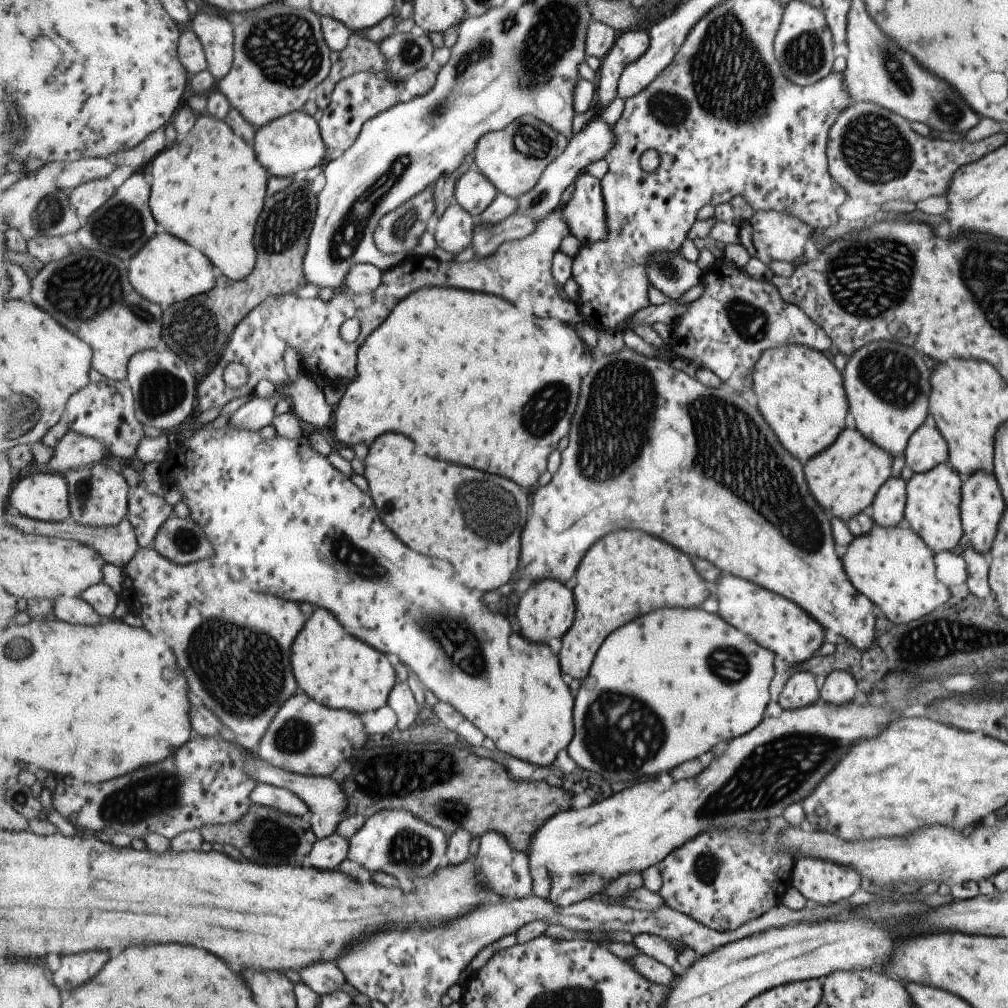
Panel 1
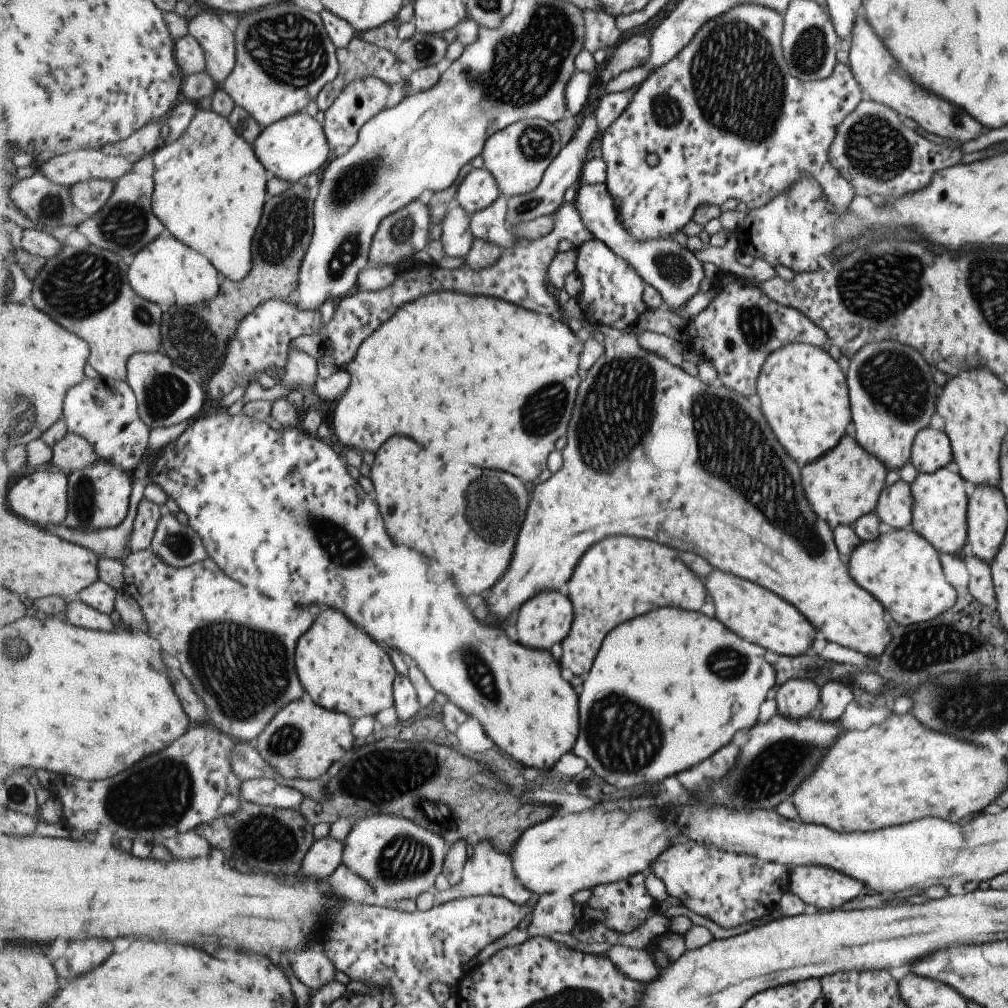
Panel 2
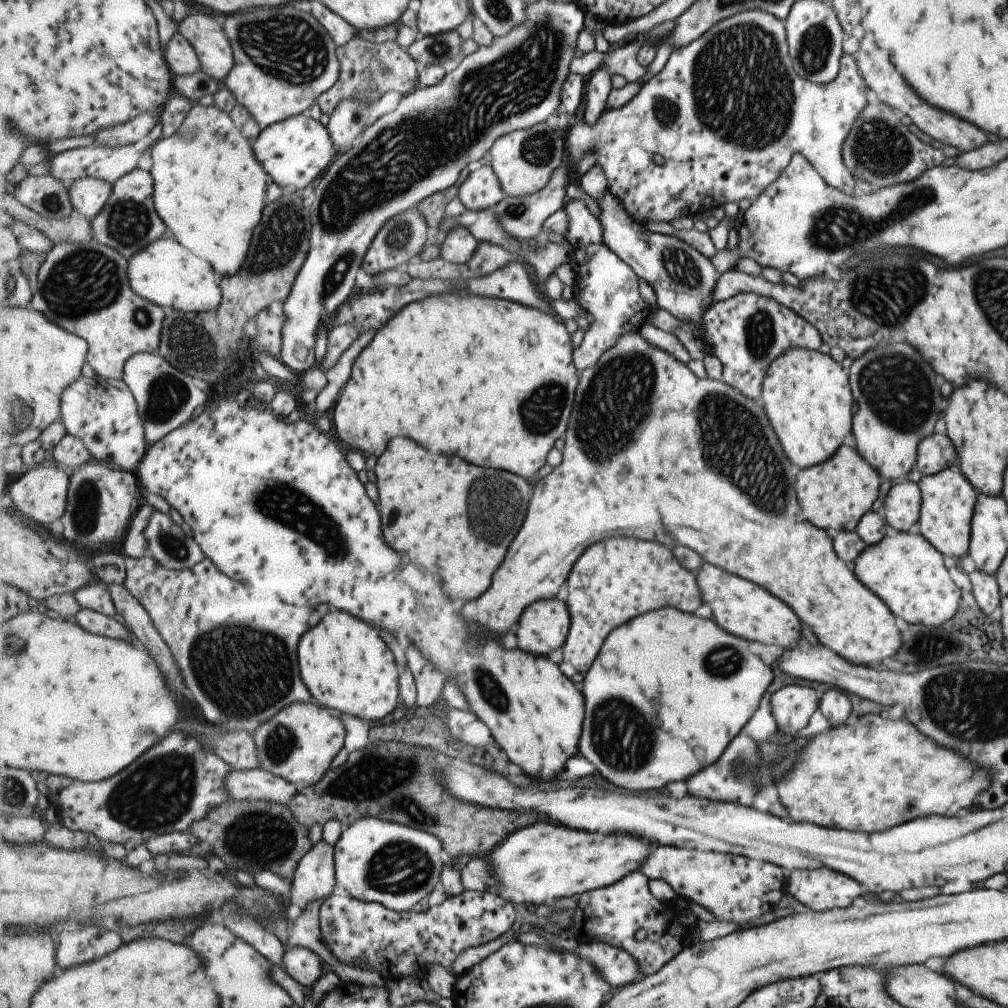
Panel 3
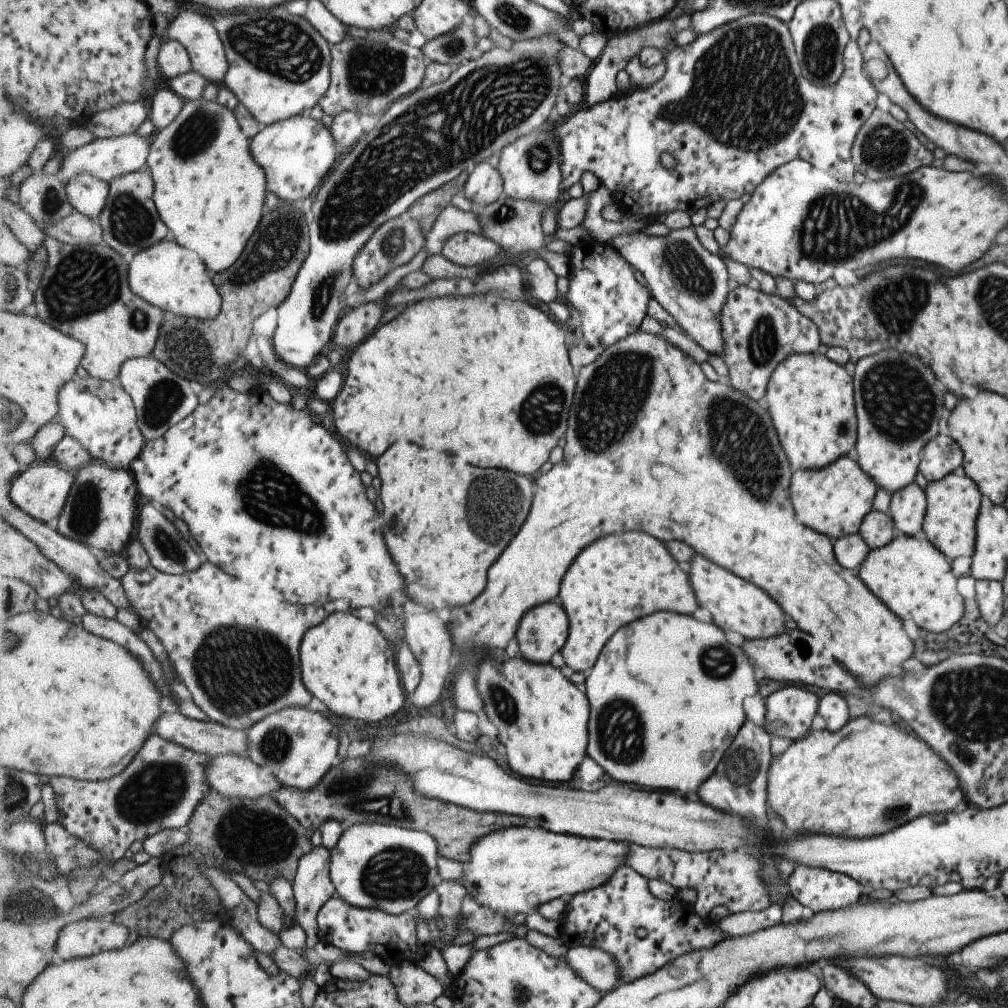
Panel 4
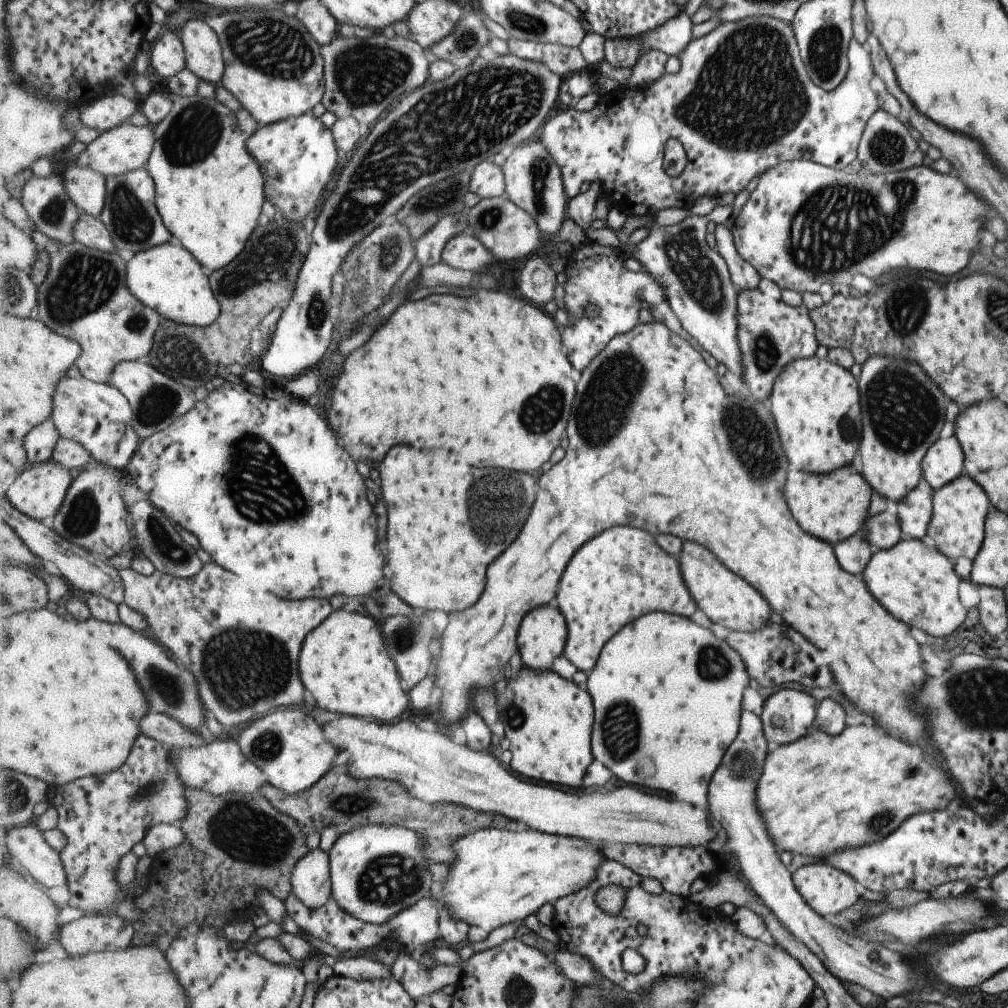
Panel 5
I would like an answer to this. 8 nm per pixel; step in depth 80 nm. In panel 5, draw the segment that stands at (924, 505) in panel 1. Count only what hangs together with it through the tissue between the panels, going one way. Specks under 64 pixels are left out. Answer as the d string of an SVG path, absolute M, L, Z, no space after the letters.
M962 473L947 486L935 490L932 498L933 510L927 524L927 535L933 540L934 548L952 562L959 557L973 561L983 542L985 516L990 507L985 492Z

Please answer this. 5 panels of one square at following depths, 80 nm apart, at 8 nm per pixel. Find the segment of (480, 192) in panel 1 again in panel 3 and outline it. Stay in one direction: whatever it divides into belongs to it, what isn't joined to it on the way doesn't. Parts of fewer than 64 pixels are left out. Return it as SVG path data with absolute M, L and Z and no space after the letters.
M491 165L477 167L460 184L458 198L469 211L493 209L505 197L501 182Z

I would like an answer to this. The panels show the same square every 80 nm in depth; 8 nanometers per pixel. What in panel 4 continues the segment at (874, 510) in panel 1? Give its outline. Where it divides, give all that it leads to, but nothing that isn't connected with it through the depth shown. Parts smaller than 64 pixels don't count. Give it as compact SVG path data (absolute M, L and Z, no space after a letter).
M911 481L890 495L887 516L892 520L895 532L907 536L919 531L926 507L924 490Z

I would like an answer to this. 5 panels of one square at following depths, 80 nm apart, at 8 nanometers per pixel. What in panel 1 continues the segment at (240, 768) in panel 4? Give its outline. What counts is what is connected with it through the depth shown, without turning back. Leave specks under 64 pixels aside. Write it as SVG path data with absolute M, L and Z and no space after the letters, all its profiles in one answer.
M267 783L255 787L251 800L255 805L271 807L296 817L305 817L310 811L309 805L294 792Z

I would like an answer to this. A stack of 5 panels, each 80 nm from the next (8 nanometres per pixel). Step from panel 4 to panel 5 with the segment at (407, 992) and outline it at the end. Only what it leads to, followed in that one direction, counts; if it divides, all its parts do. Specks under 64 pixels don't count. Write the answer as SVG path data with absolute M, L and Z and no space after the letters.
M407 952L399 955L390 968L392 976L397 978L416 1002L428 1003L433 992L443 990L443 986L457 986L463 976L463 966L441 965L427 968Z

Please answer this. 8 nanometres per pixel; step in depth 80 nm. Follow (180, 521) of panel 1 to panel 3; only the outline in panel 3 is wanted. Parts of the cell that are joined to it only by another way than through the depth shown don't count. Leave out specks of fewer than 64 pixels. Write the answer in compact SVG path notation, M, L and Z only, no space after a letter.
M156 511L146 530L146 537L150 555L168 569L190 569L205 558L196 538L187 539L181 527L171 520L170 513Z

